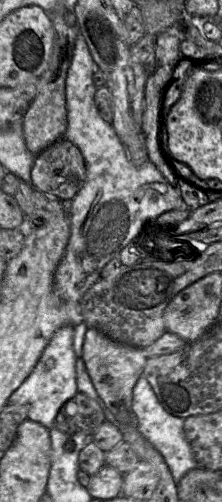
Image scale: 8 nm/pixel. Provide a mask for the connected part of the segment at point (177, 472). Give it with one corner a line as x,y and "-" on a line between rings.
143,375
139,377
133,389
132,411
136,416
140,433
164,457
176,484
187,472
199,467
185,438
184,419
169,414
162,407
151,385

